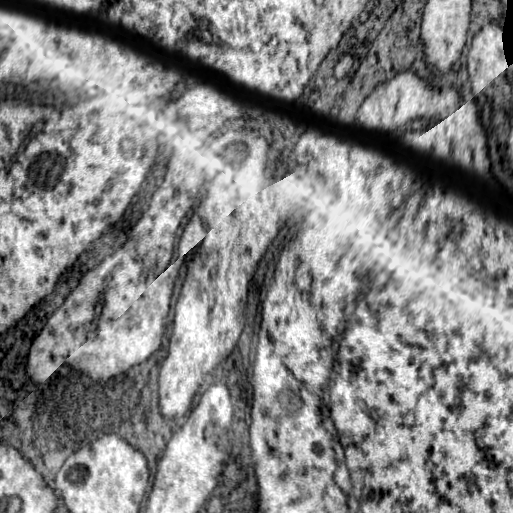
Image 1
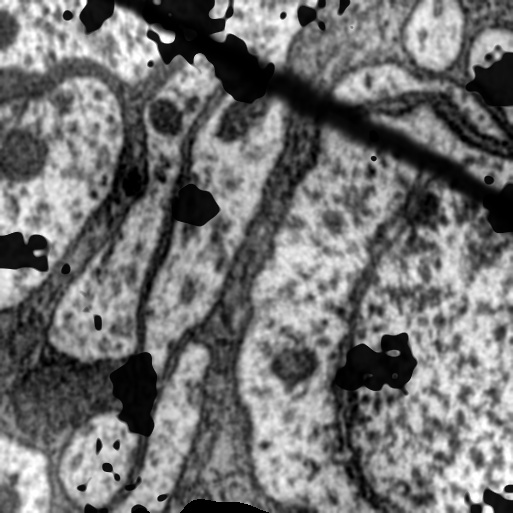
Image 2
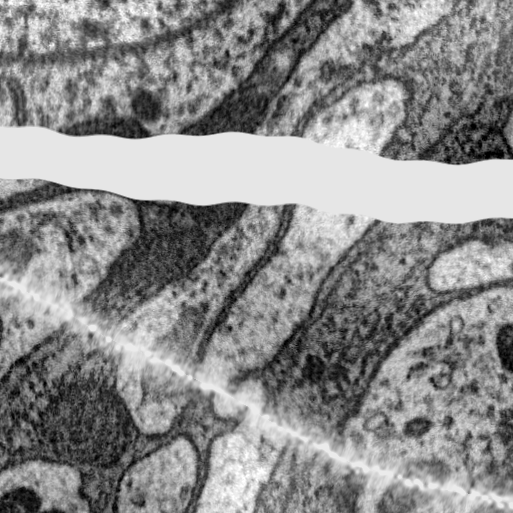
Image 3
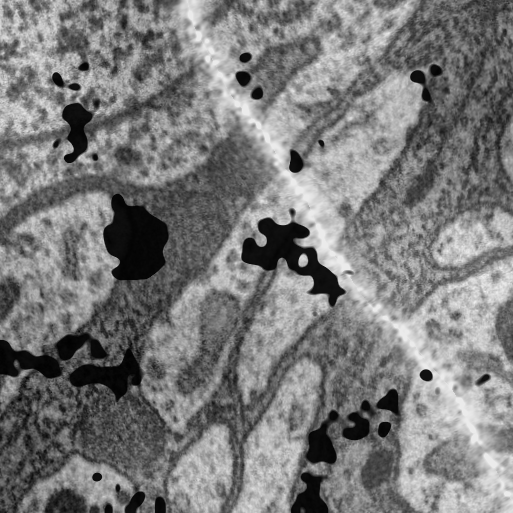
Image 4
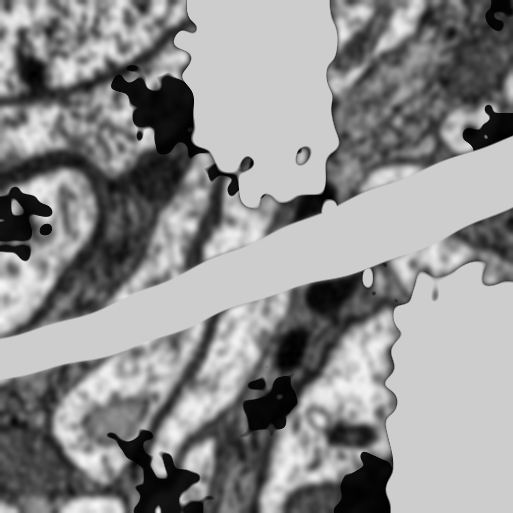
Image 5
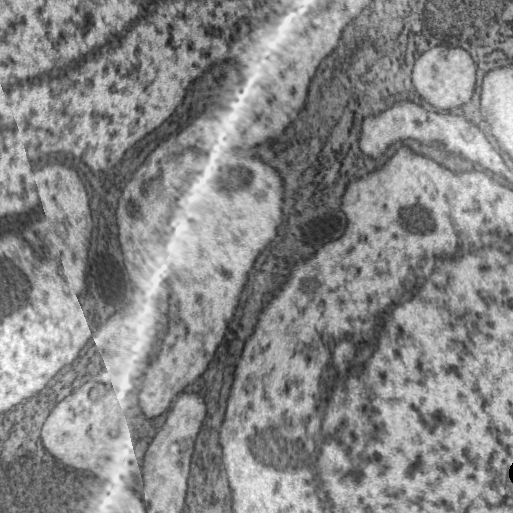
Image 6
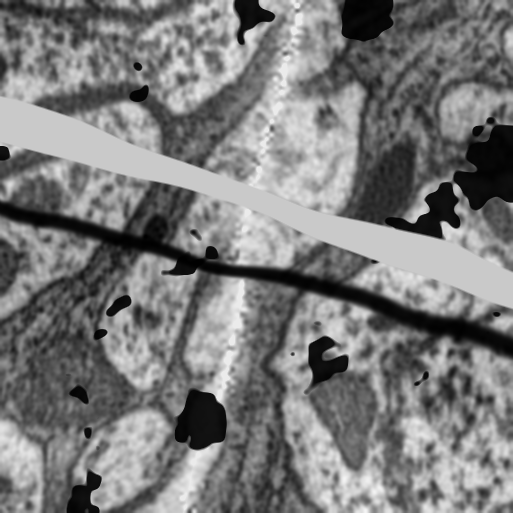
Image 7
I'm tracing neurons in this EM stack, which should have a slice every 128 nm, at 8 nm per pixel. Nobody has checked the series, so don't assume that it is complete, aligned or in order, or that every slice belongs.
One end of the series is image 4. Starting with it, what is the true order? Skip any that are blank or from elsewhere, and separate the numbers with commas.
4, 3, 5, 7, 6, 2, 1

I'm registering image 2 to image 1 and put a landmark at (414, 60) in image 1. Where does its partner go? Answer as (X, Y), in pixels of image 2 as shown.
(407, 39)

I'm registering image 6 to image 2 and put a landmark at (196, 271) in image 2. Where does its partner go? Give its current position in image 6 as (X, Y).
(188, 344)

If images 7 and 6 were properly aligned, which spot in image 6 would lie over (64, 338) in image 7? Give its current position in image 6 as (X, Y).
(18, 445)

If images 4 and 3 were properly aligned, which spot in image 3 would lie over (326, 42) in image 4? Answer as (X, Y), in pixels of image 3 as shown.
(368, 0)

